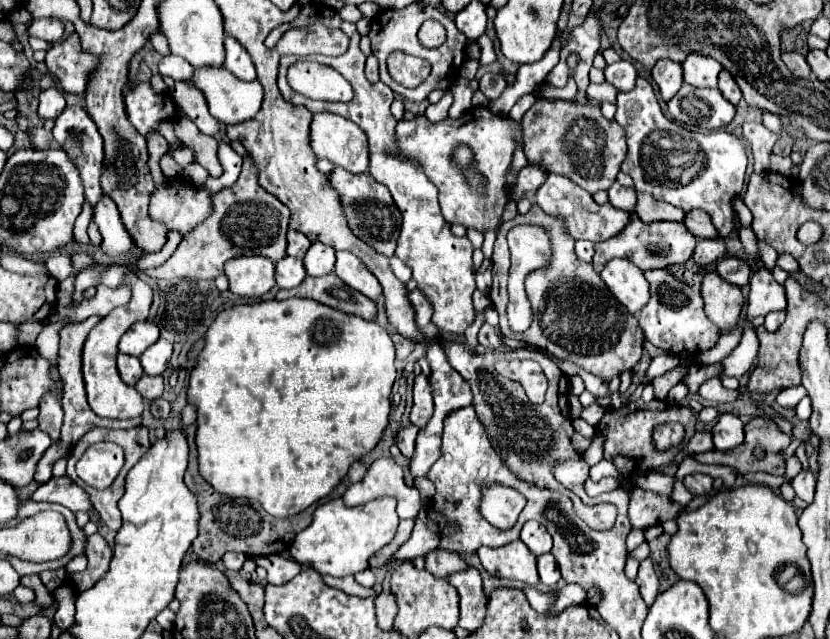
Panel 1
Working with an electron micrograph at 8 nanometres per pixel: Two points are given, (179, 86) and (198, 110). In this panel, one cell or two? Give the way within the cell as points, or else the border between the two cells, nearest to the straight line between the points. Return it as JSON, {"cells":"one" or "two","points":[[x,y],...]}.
{"cells":"one","points":[[193,99]]}

